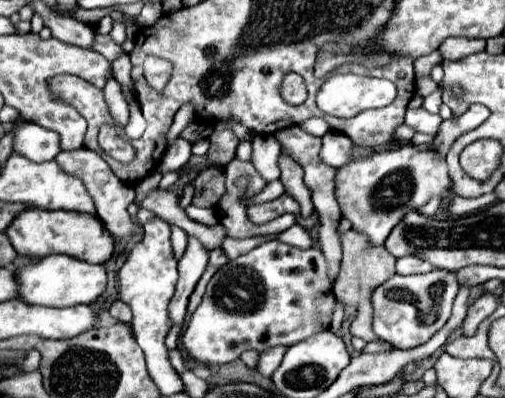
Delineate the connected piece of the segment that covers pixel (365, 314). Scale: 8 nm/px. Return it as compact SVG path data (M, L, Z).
M348 230L348 232L340 234L340 240L342 240L342 266L340 266L340 274L334 282L334 296L344 306L354 306L356 308L356 318L350 324L352 336L358 336L366 342L382 342L380 338L376 338L376 334L372 330L370 294L376 286L380 286L382 282L386 282L388 278L392 278L396 274L396 270L394 270L396 258L392 254L388 254L384 246L370 248L366 238L362 234L354 232L354 230Z

